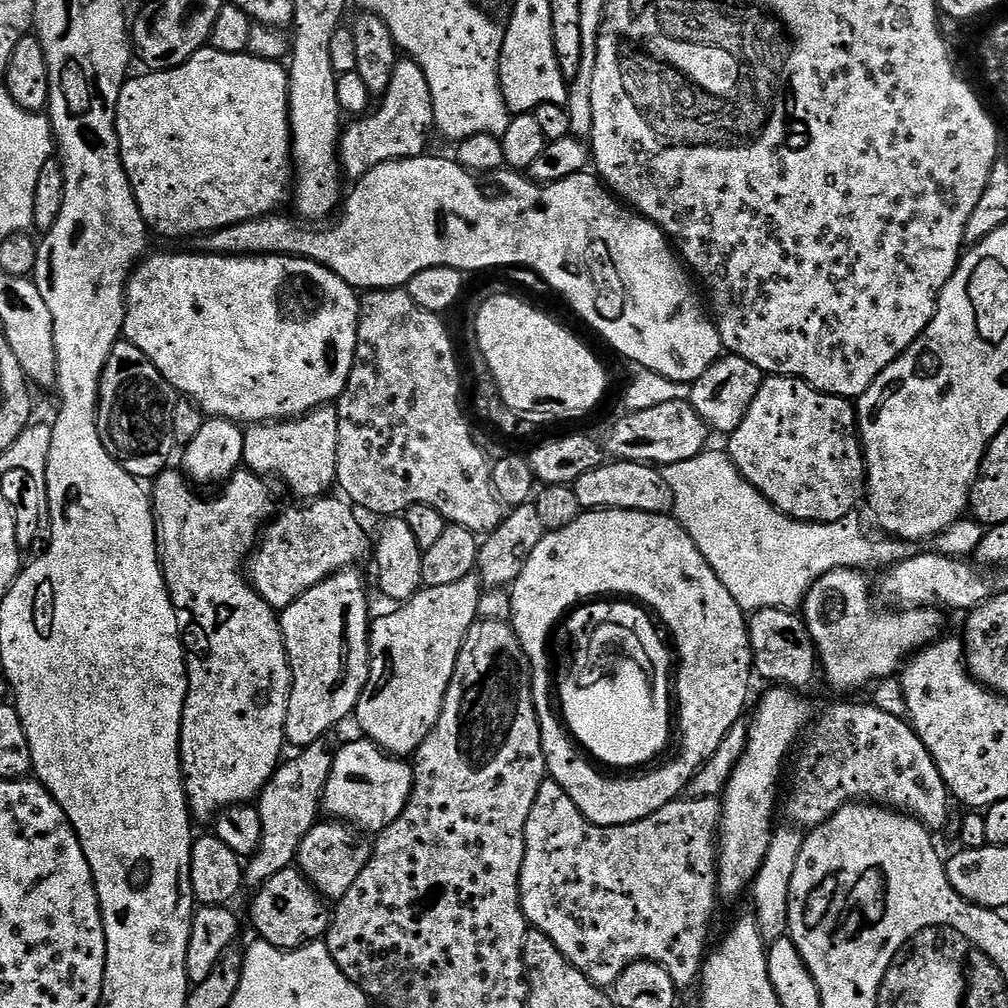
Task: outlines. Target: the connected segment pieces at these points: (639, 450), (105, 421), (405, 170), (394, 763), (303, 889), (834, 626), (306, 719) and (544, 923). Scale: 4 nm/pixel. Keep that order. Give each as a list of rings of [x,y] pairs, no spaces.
[[[688,400],[662,402],[658,406],[650,406],[641,412],[629,411],[627,415],[613,426],[612,433],[608,436],[608,444],[606,440],[607,455],[616,460],[629,460],[635,464],[667,466],[693,460],[709,447],[708,436],[710,437],[710,429],[708,424],[698,414],[698,410],[694,410],[694,406]]]
[[[121,342],[114,346],[114,350],[110,350],[110,358],[100,379],[100,405],[96,415],[98,434],[110,458],[114,458],[114,462],[118,462],[122,470],[126,470],[141,482],[151,481],[169,467],[168,459],[172,456],[172,448],[177,447],[174,438],[174,406],[177,399],[176,389],[164,381],[154,362],[150,362],[150,358],[146,358],[146,354],[138,350],[138,346]]]
[[[425,154],[413,160],[380,164],[359,177],[355,184],[356,189],[349,196],[347,193],[343,201],[336,228],[311,232],[308,228],[299,228],[295,219],[287,220],[284,214],[260,216],[257,220],[207,233],[199,241],[199,251],[214,256],[287,256],[306,260],[333,272],[353,290],[404,288],[414,274],[422,274],[422,270],[434,266],[450,266],[471,274],[487,268],[512,268],[517,264],[537,272],[554,291],[561,292],[569,306],[594,331],[600,332],[601,338],[618,355],[640,364],[636,366],[641,369],[691,386],[725,351],[713,317],[696,297],[693,277],[682,267],[664,231],[639,212],[618,202],[591,171],[585,170],[549,185],[536,184],[516,170],[497,170],[487,178],[477,178],[455,159],[443,160],[440,156]]]
[[[359,739],[342,745],[336,757],[331,757],[332,769],[322,808],[332,815],[329,817],[333,821],[355,826],[368,834],[379,834],[396,821],[412,796],[412,764],[407,759],[389,756],[373,740]]]
[[[299,867],[283,868],[274,878],[270,878],[261,888],[255,889],[252,900],[252,924],[256,927],[255,935],[259,939],[270,942],[275,948],[301,948],[307,944],[323,941],[328,934],[330,908],[316,887],[304,877]]]
[[[839,568],[814,582],[802,605],[802,619],[816,644],[822,676],[836,692],[859,688],[895,677],[917,652],[941,639],[943,611],[935,608],[892,610],[888,620],[879,620],[872,609],[872,592],[863,571]]]
[[[356,570],[337,572],[299,596],[290,607],[279,613],[278,619],[292,667],[292,689],[286,710],[284,739],[291,747],[293,744],[296,748],[304,748],[307,744],[322,739],[335,724],[342,723],[347,716],[349,719],[355,713],[358,698],[368,681],[370,615],[368,616],[368,592],[364,589],[364,580]]]
[[[545,779],[544,785],[538,790],[538,798],[534,798],[534,806],[530,806],[530,818],[526,818],[526,834],[524,835],[524,861],[522,862],[522,874],[520,875],[520,905],[524,911],[524,917],[535,931],[546,934],[554,946],[571,962],[590,982],[594,982],[600,988],[608,990],[615,985],[616,979],[630,966],[639,960],[649,960],[655,964],[661,964],[674,978],[677,989],[684,990],[691,984],[697,983],[701,975],[706,953],[709,951],[708,931],[712,928],[712,915],[716,912],[716,900],[718,901],[718,837],[720,834],[720,814],[722,804],[716,798],[677,798],[671,800],[662,810],[642,818],[638,822],[630,822],[622,826],[598,826],[590,822],[574,806],[570,794],[562,790],[556,781]]]

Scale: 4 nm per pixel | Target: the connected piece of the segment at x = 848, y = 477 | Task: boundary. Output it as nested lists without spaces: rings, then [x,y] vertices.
[[[768,376],[754,398],[754,406],[742,418],[742,426],[728,437],[726,454],[741,476],[753,485],[774,508],[796,520],[825,524],[853,515],[856,503],[866,492],[864,450],[860,443],[856,404],[842,396],[831,396],[812,388],[805,380]]]

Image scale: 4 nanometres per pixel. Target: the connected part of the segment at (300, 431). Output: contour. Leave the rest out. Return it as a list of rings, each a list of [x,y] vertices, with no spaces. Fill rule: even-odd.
[[[325,406],[317,408],[294,420],[279,422],[265,422],[251,425],[244,433],[244,462],[243,467],[249,472],[265,474],[264,472],[277,472],[284,479],[284,484],[296,496],[301,496],[301,501],[308,502],[313,498],[325,495],[328,487],[336,484],[336,467],[338,466],[338,414],[335,407]]]

